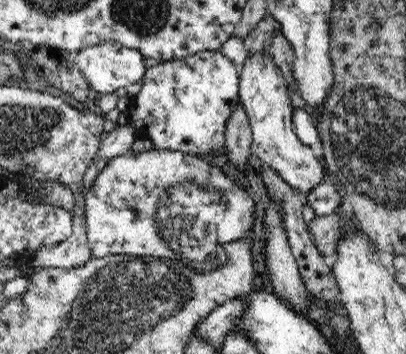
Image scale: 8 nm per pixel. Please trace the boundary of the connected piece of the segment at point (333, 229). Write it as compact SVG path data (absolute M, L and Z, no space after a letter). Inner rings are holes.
M338 214L315 216L308 224L308 235L316 250L323 256L328 267L335 261L336 239L340 237L345 225Z

